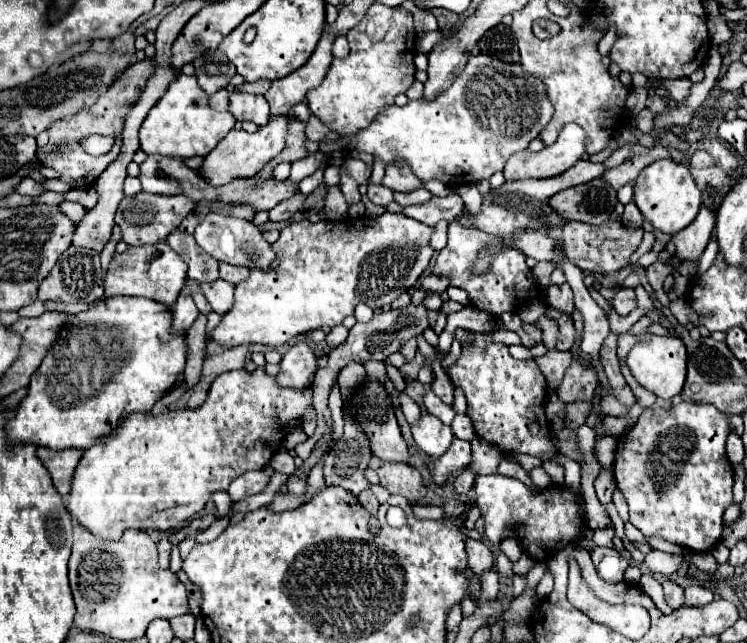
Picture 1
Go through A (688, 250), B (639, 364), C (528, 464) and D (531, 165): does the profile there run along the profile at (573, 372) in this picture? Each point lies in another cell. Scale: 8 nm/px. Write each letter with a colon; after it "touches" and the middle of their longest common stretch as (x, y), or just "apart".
A: apart
B: apart
C: apart
D: apart

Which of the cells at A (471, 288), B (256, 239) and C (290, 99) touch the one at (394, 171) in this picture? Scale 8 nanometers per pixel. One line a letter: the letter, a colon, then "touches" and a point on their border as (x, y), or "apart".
A: apart
B: apart
C: apart

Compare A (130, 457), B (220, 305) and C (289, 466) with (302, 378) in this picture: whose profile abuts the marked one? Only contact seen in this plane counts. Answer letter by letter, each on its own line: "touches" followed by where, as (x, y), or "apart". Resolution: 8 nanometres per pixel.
A: touches (290, 386)
B: apart
C: apart

